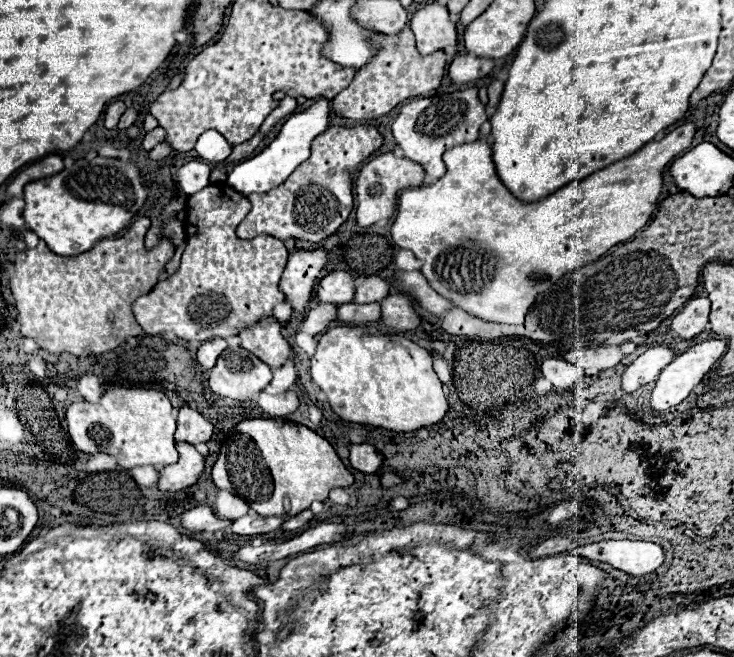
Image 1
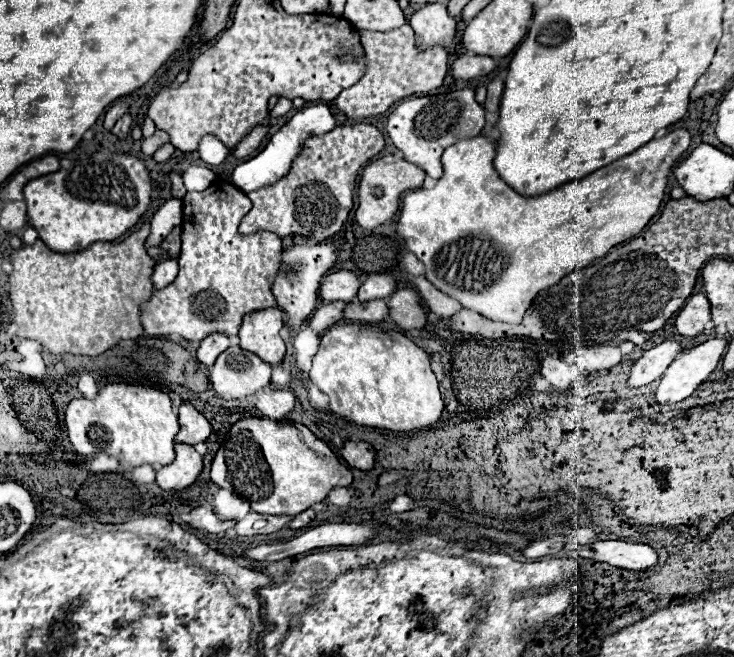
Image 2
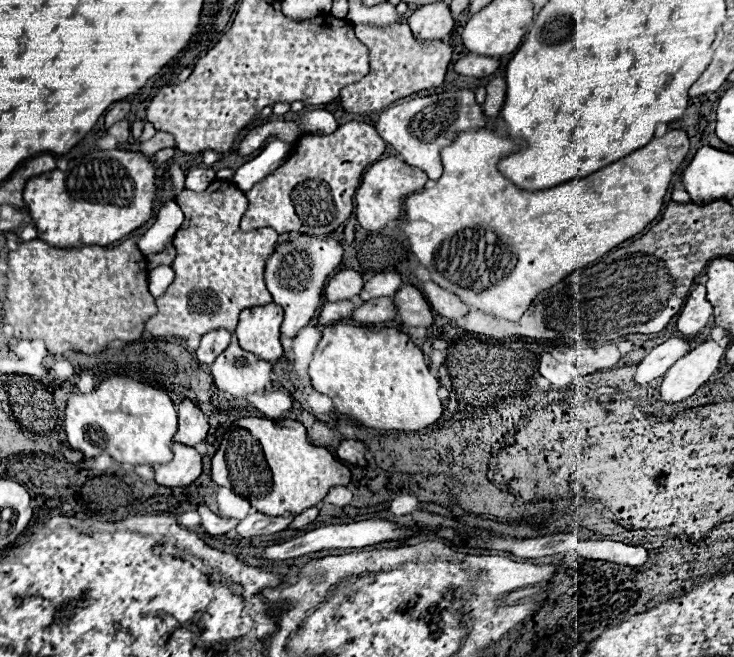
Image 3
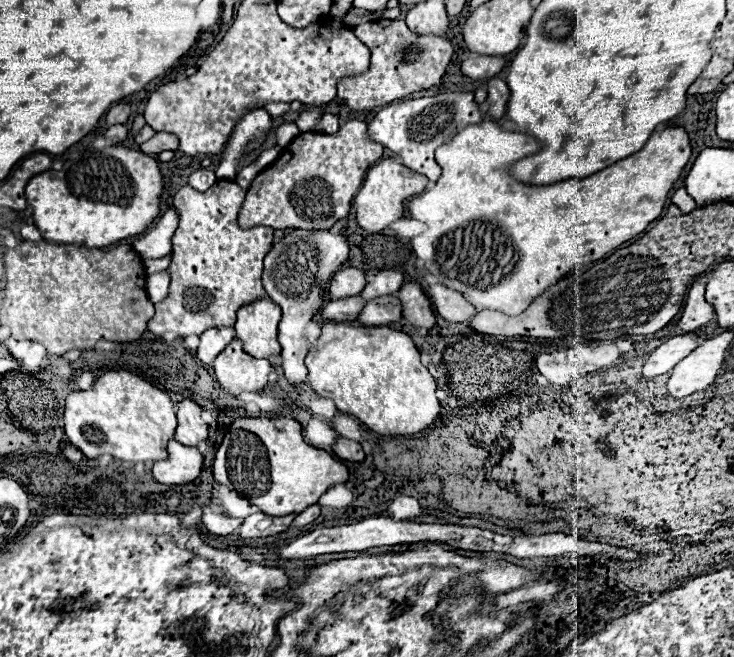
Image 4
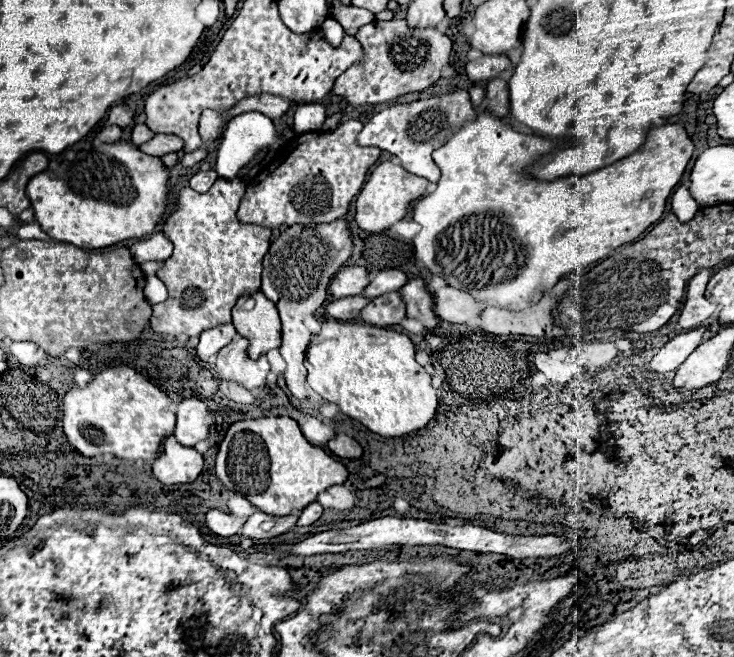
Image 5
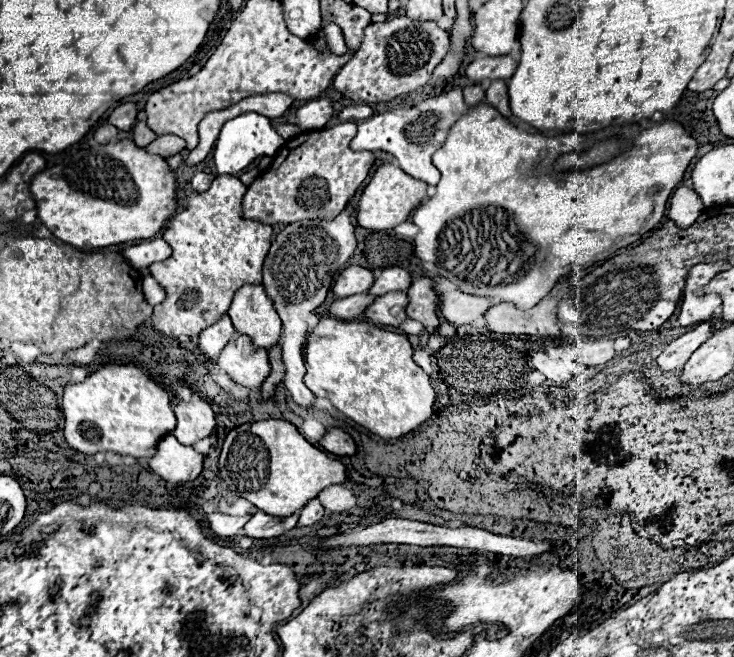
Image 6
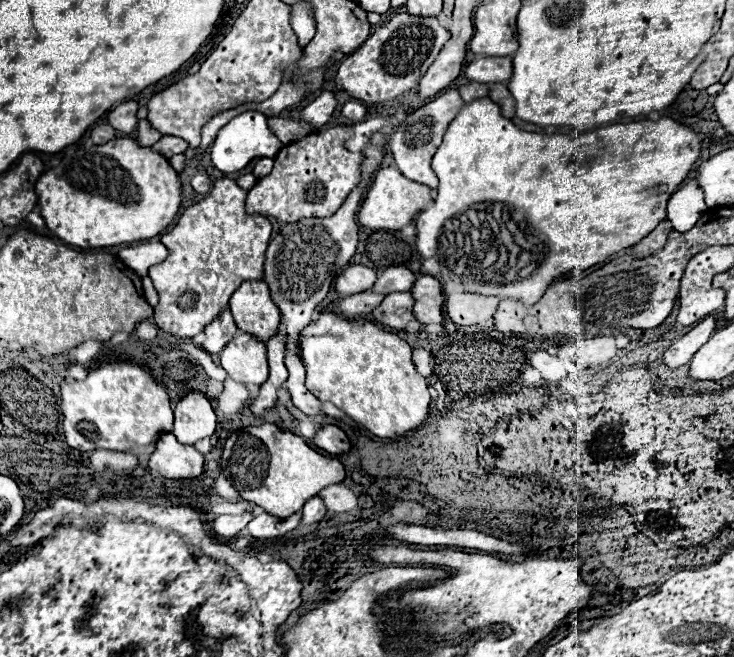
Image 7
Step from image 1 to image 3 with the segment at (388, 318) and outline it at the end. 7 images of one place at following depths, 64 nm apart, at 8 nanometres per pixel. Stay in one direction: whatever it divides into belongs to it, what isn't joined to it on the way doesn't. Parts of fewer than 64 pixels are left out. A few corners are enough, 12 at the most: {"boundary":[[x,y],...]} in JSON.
{"boundary":[[418,288],[394,296],[404,326],[428,328],[430,306]]}

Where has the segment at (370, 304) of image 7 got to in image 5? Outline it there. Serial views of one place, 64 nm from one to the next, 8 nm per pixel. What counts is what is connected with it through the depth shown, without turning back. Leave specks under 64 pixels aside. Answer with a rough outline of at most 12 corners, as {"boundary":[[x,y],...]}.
{"boundary":[[348,296],[328,304],[326,314],[334,320],[358,318],[370,302],[364,296]]}

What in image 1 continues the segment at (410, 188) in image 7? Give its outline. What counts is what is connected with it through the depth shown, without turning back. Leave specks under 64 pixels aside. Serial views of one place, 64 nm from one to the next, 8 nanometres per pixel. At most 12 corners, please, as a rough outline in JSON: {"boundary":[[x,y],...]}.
{"boundary":[[392,152],[362,166],[356,220],[372,226],[396,196],[424,180],[424,168]]}

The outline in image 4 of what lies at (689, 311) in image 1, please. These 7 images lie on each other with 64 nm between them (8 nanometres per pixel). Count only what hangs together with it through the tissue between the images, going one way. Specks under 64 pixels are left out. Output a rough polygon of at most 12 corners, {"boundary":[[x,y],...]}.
{"boundary":[[702,280],[688,290],[678,326],[696,332],[714,318]]}

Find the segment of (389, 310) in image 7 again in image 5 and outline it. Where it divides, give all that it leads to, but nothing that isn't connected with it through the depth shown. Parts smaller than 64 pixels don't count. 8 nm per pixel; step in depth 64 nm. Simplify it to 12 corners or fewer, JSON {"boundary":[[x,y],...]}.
{"boundary":[[382,294],[360,312],[374,326],[406,318],[400,294]]}

